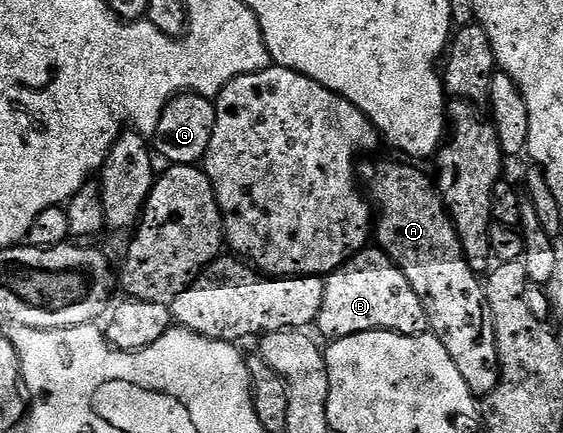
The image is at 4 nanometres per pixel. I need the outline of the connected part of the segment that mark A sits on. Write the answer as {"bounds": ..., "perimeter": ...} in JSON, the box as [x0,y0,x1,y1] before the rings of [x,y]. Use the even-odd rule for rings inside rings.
{"bounds":[359,162,501,397],"perimeter":[[[408,162],[405,163],[367,163],[360,166],[359,175],[367,188],[368,198],[376,206],[377,203],[381,206],[381,212],[378,210],[375,215],[376,246],[399,268],[403,277],[411,281],[415,297],[425,303],[429,331],[441,342],[443,349],[451,353],[451,361],[455,361],[455,369],[459,369],[463,381],[467,381],[467,389],[471,389],[475,397],[490,395],[497,387],[501,366],[495,345],[495,321],[491,317],[491,305],[487,305],[485,284],[467,261],[465,250],[459,241],[459,233],[451,221],[445,202],[437,192],[434,180],[430,176],[428,179],[423,172],[408,167],[413,166]]]}

